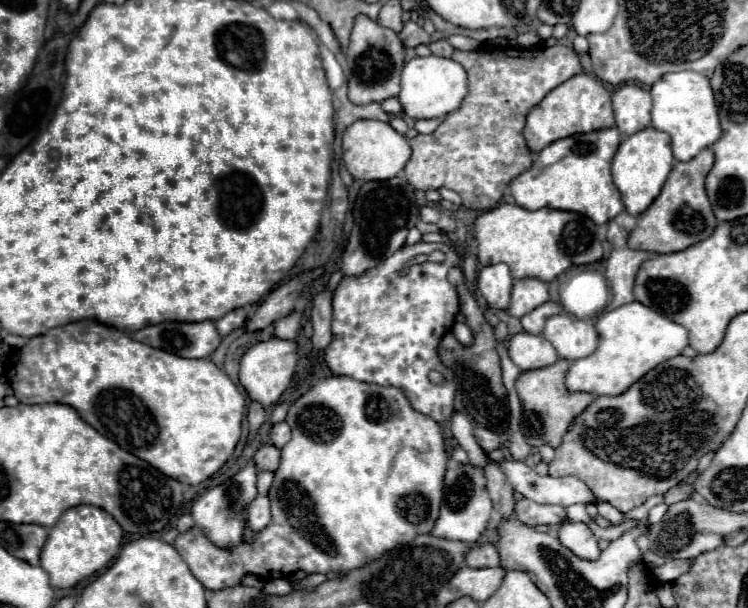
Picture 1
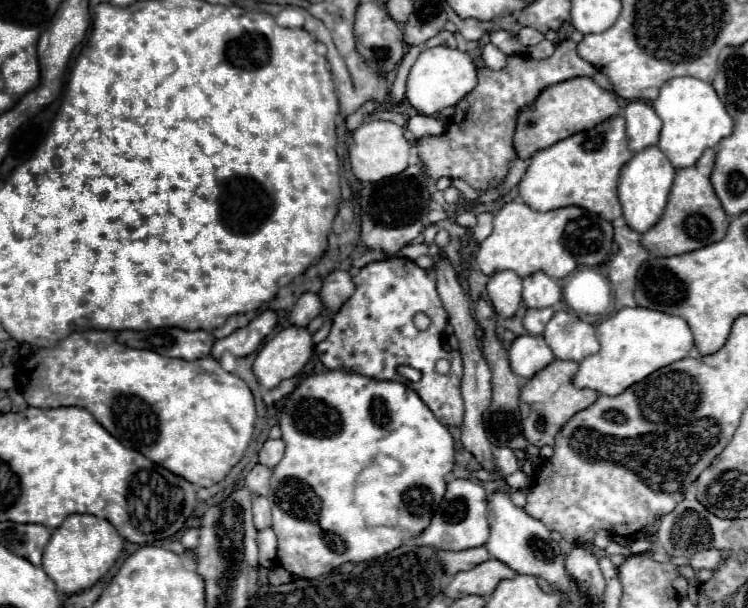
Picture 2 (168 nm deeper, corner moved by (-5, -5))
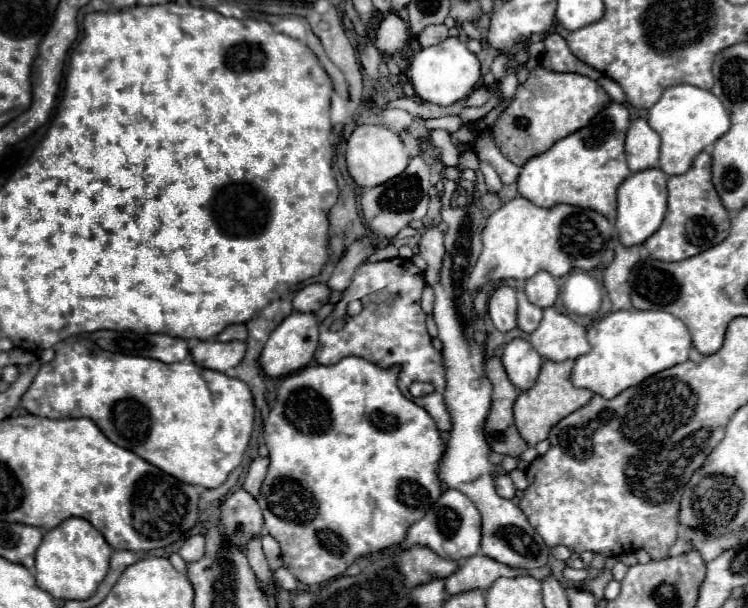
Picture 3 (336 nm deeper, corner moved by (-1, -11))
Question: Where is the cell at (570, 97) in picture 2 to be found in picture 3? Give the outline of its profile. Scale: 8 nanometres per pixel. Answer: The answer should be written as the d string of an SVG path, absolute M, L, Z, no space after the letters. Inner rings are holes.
M535 66L529 78L517 86L509 108L497 118L493 134L501 152L507 154L513 164L523 166L529 158L549 150L557 140L577 132L579 128L585 128L607 104L611 104L611 100L595 80L579 74L559 74L545 70L543 66Z

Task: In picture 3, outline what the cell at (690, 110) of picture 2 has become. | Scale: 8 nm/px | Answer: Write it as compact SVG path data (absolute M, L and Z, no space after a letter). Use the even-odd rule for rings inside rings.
M677 84L667 88L659 102L649 110L649 126L661 136L661 156L659 168L669 174L683 174L691 168L695 156L711 146L719 136L729 130L729 114L721 100L709 90L695 88L691 84Z

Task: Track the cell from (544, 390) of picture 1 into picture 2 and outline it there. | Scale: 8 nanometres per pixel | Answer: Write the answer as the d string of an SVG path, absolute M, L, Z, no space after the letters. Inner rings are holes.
M553 360L549 366L545 366L539 374L535 374L531 380L525 382L521 388L521 408L523 408L523 434L529 444L541 448L545 444L553 446L555 434L563 428L567 418L577 414L579 410L591 406L595 398L599 396L595 390L589 388L575 388L573 386L573 376L577 372L579 364L569 362L569 360Z

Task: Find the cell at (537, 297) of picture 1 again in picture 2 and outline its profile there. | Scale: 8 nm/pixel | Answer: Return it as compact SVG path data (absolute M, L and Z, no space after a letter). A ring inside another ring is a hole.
M545 272L523 278L523 302L527 308L547 308L561 302L561 286Z

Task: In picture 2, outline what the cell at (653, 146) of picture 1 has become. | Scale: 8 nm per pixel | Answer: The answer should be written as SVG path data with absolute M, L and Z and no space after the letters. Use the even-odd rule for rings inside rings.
M651 146L651 150L643 150L643 154L635 154L623 166L621 178L619 178L619 200L623 206L625 222L631 230L645 234L651 226L659 222L667 204L673 176L675 176L675 168L671 166L669 158L657 146Z

